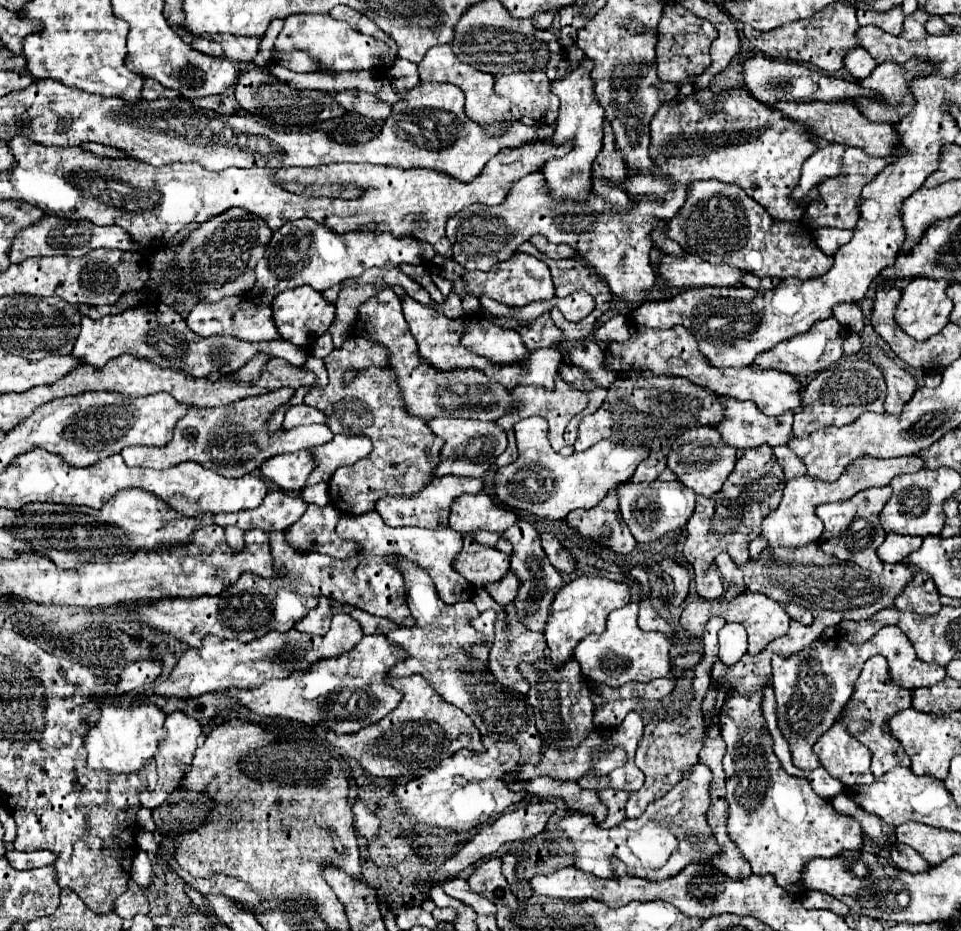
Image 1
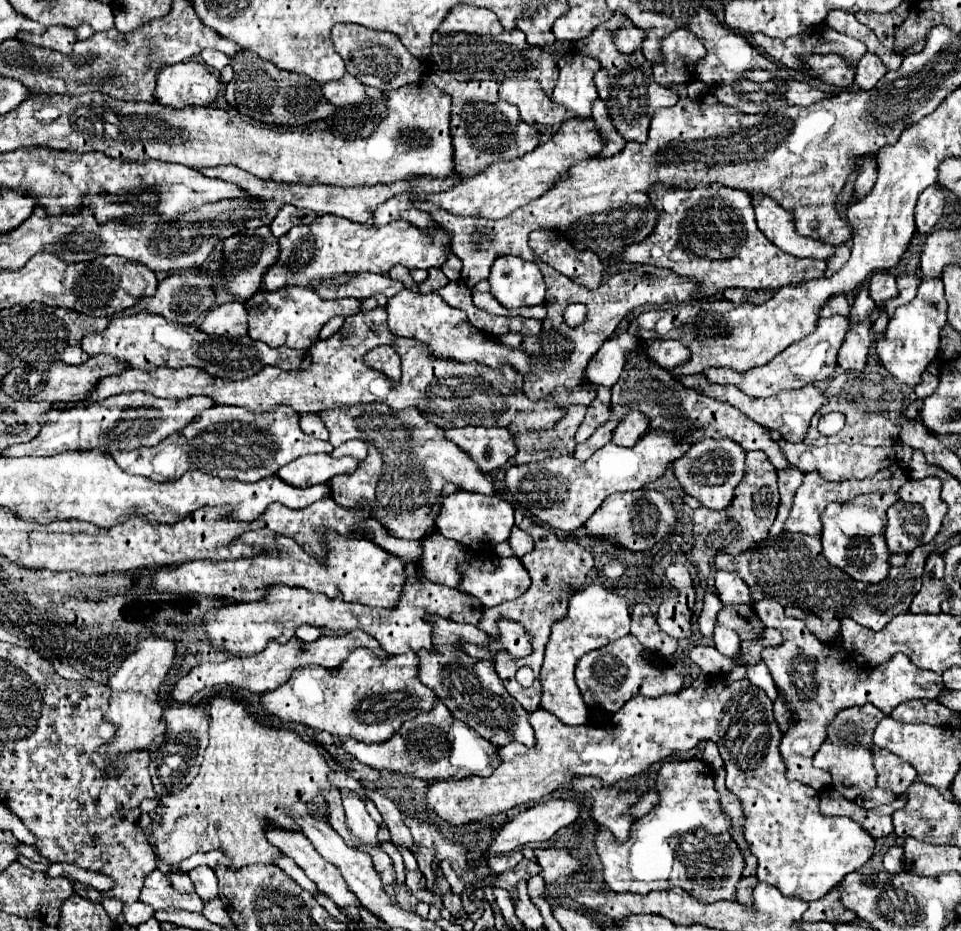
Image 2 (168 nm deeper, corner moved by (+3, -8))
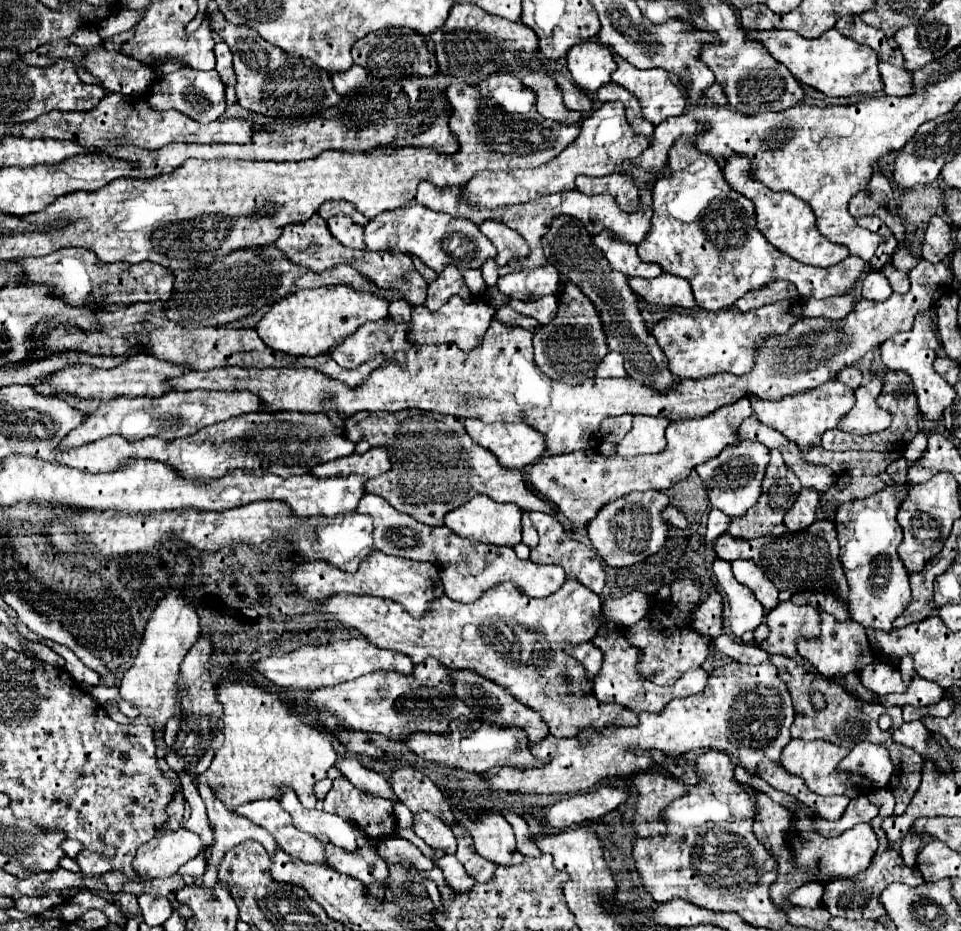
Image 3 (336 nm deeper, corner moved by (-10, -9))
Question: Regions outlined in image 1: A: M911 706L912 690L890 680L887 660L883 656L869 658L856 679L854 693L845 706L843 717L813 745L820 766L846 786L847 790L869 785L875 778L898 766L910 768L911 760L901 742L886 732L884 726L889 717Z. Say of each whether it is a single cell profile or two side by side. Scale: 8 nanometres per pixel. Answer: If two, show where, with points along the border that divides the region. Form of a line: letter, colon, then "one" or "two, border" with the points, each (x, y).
A: two, border (844, 717), (847, 730), (871, 754), (869, 770), (875, 777)

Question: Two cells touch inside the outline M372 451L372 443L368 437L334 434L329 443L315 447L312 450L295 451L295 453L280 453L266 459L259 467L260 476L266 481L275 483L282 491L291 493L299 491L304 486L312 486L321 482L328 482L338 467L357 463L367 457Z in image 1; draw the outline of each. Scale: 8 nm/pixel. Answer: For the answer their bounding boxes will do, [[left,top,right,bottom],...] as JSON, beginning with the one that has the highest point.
[[305,434,372,486],[259,450,314,493]]

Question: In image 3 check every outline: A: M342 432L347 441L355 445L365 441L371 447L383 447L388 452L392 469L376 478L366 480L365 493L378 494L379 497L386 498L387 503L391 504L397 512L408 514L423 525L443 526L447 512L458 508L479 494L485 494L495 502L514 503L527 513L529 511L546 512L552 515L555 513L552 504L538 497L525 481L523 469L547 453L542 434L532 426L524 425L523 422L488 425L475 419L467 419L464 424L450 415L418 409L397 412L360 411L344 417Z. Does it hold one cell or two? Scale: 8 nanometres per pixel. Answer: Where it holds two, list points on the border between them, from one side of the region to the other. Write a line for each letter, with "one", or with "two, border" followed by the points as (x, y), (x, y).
A: two, border (465, 424), (466, 433), (476, 443), (488, 449), (503, 467), (522, 471)

